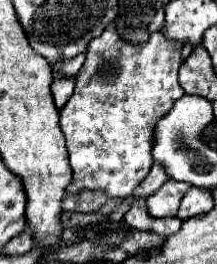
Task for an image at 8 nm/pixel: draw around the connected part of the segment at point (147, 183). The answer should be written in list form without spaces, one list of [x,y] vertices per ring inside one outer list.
[[[154,165],[154,167],[150,169],[150,173],[148,173],[148,177],[140,183],[140,193],[148,197],[148,195],[152,195],[156,189],[160,189],[166,181],[168,181],[166,173],[164,173],[164,171],[160,171],[160,169],[158,169],[158,165]]]

